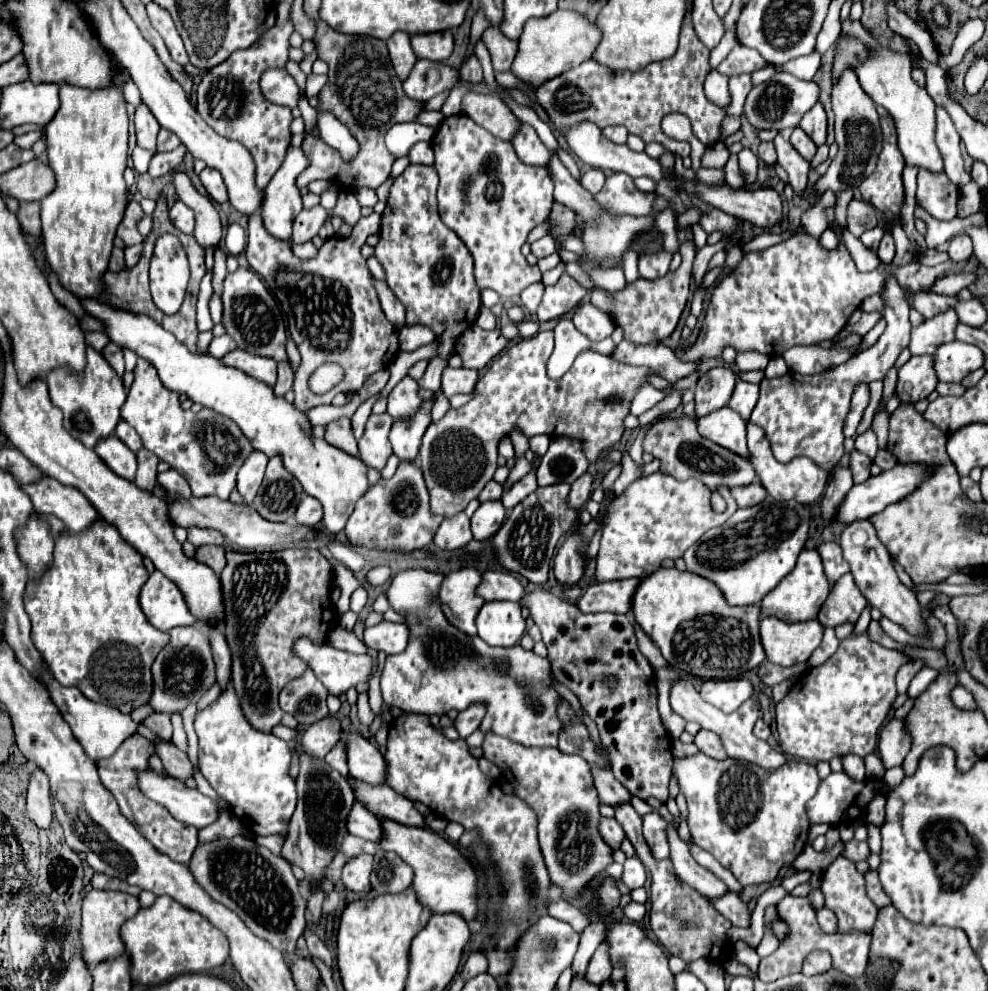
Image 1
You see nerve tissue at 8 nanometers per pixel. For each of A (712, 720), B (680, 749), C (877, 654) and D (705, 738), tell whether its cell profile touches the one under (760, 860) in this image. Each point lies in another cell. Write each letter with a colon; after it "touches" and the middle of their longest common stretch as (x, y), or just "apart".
A: touches (758, 764)
B: touches (686, 756)
C: touches (801, 759)
D: touches (712, 757)

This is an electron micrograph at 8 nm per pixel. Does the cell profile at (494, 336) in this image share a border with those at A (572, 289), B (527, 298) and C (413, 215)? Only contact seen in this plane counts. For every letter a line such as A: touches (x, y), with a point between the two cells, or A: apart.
A: apart
B: apart
C: touches (459, 336)

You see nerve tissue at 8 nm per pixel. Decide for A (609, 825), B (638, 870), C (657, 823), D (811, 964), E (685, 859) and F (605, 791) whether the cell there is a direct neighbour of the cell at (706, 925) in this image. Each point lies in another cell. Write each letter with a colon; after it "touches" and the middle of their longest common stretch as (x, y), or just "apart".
A: touches (620, 826)
B: touches (643, 864)
C: touches (648, 844)
D: apart
E: touches (685, 882)
F: touches (622, 804)

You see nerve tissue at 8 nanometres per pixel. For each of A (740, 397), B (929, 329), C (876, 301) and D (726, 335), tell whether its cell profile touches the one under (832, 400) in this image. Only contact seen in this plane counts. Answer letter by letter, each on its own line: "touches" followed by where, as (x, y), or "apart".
A: touches (756, 402)
B: touches (910, 337)
C: touches (884, 302)
D: touches (896, 282)

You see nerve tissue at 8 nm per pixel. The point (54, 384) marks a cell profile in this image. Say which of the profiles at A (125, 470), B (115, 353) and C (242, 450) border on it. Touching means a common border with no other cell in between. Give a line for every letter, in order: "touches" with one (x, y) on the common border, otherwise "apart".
A: touches (102, 438)
B: touches (110, 365)
C: touches (122, 403)

